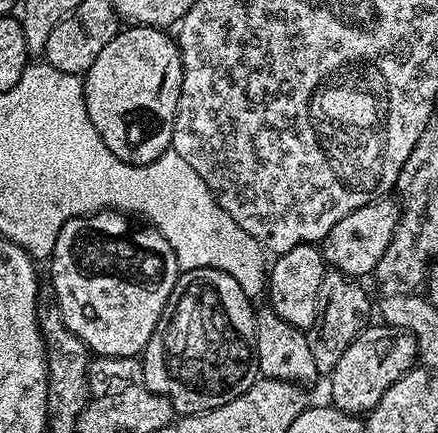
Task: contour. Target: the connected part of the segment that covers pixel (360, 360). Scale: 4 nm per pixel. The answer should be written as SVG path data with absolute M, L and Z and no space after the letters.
M384 322L375 324L366 326L358 334L355 342L351 342L347 350L343 350L343 358L335 362L333 371L328 373L330 396L328 399L332 407L354 414L372 412L379 398L387 394L390 386L418 363L417 340L410 332L391 328Z

